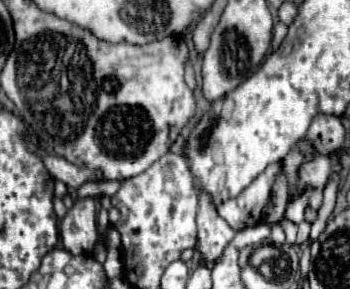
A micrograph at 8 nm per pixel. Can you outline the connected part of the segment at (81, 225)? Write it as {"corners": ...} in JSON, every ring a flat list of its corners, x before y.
{"corners":[[88,196,84,200,78,200,68,214,60,222,60,236,62,244,68,252,74,254,90,254,96,238,96,202,100,196]]}

